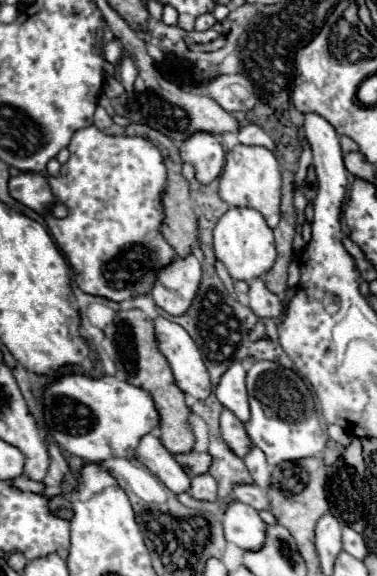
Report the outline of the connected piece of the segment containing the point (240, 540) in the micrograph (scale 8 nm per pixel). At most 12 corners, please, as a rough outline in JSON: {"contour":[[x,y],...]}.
{"contour":[[248,504],[224,514],[224,536],[242,550],[264,546],[268,524]]}

